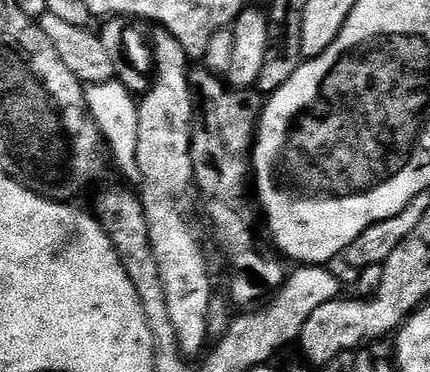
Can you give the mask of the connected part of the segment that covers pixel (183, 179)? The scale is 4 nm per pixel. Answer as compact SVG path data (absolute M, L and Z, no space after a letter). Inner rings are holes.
M154 27L152 31L157 74L153 76L154 82L149 91L138 103L135 165L143 182L139 195L143 202L146 223L149 224L149 236L157 259L157 268L161 268L161 284L165 284L165 300L169 303L169 316L177 332L177 340L184 354L202 355L209 342L207 329L213 295L207 258L203 255L203 246L195 235L195 226L191 223L190 212L187 211L191 206L187 194L193 194L195 190L191 127L197 108L190 83L191 59L185 48L182 48L181 42L167 29Z

